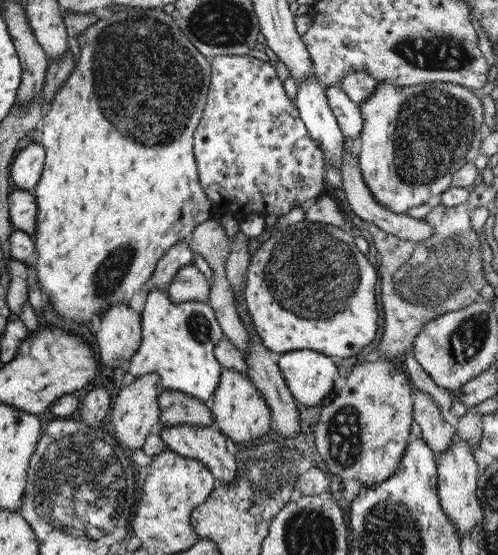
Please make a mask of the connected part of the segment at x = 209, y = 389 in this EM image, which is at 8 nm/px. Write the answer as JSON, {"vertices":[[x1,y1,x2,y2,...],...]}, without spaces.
{"vertices":[[151,288,146,293,140,318,140,344,124,365,124,380,153,372,158,375,162,391,181,391,208,405,223,369,214,356,214,347,223,335,212,307,197,300,173,303,165,289]]}

